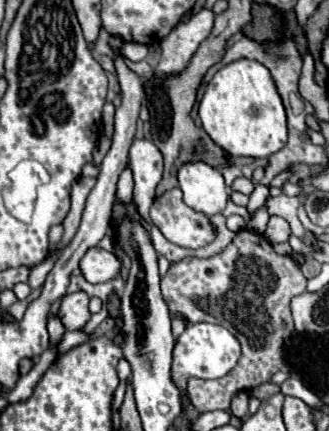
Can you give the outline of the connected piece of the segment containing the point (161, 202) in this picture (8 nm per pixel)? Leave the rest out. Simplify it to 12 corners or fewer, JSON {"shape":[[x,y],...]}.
{"shape":[[173,187],[153,201],[151,221],[181,247],[213,241],[213,227]]}

